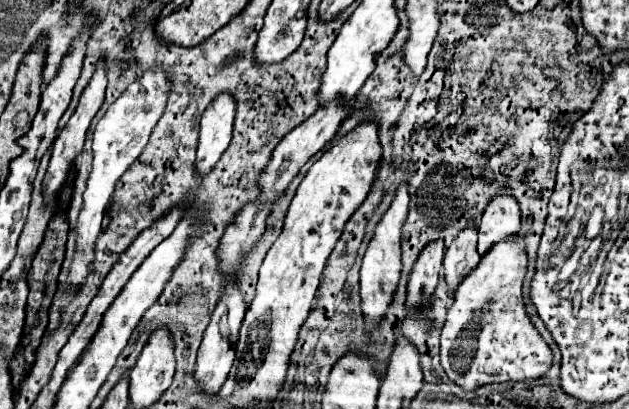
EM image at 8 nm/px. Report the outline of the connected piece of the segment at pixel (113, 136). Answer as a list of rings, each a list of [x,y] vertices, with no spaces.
[[[147,70],[143,74],[143,78],[139,78],[137,82],[133,82],[105,112],[105,116],[99,120],[95,134],[93,134],[93,170],[91,176],[87,180],[87,190],[83,194],[83,210],[79,216],[79,224],[77,224],[77,254],[75,260],[71,264],[71,272],[69,272],[69,290],[79,288],[89,272],[89,264],[93,260],[93,244],[97,234],[101,232],[101,222],[103,222],[103,212],[113,196],[115,184],[117,180],[125,174],[125,170],[137,160],[137,156],[143,152],[153,126],[157,124],[157,120],[163,114],[165,108],[165,100],[167,100],[167,92],[169,92],[169,84],[167,84],[167,76],[163,70]]]

